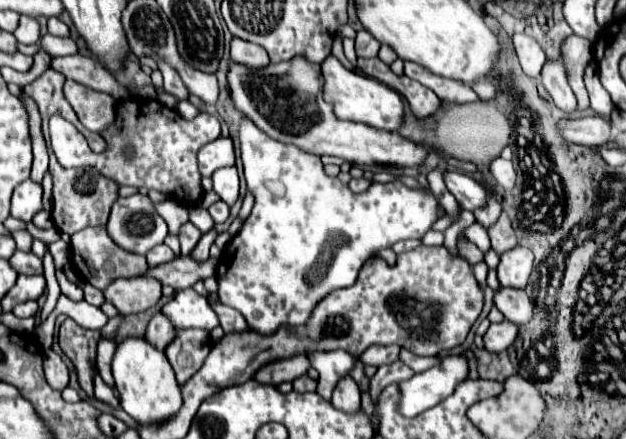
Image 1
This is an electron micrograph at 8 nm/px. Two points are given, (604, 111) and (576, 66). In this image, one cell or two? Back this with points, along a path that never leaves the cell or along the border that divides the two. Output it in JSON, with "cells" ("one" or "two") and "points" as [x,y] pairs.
{"cells":"two","points":[[588,111],[589,95],[583,80],[583,76],[585,73],[585,68],[587,68],[587,64],[589,64],[590,61],[593,61]]}

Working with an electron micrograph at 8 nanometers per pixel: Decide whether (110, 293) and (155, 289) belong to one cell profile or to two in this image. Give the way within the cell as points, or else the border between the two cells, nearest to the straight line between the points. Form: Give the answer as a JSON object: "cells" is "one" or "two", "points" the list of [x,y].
{"cells":"one","points":[[112,295]]}

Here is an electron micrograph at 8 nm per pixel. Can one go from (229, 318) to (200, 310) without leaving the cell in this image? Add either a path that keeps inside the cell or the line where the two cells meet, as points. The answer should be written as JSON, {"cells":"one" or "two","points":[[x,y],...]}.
{"cells":"two","points":[[209,301],[210,307],[213,308],[213,310],[216,312],[216,315],[218,316],[219,325]]}

